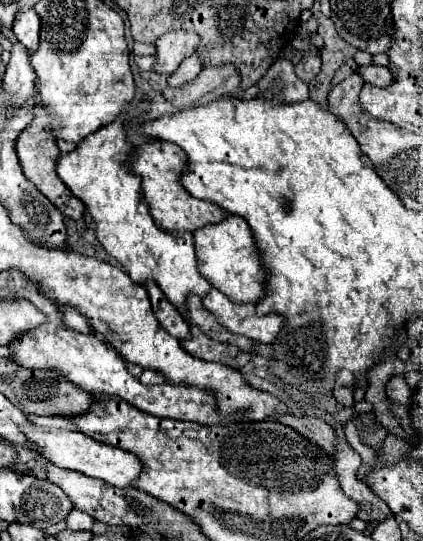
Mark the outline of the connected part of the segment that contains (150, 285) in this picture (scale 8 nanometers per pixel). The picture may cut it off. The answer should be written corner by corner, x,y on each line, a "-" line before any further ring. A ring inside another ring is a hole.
146,281
144,287
150,295
152,309
154,309
158,323
178,341
188,339
190,337
190,323
184,321
184,317
180,317
180,313
176,313
176,307
172,307
170,301
166,301
164,293
160,293
160,287
154,281

